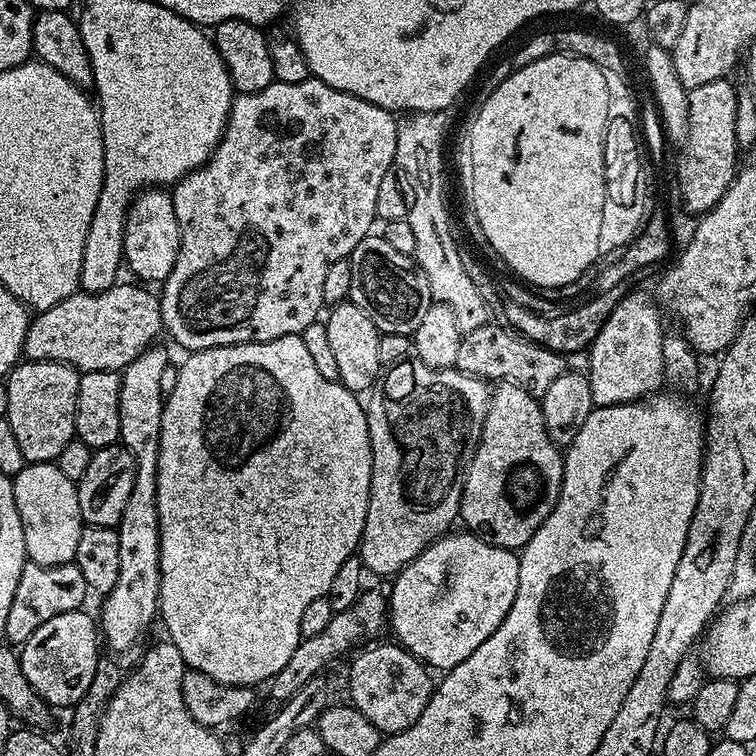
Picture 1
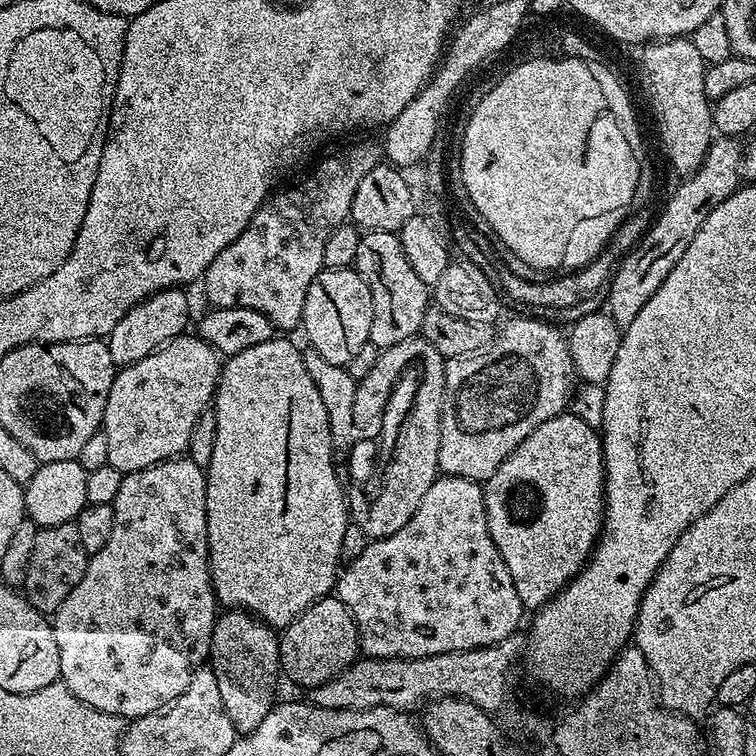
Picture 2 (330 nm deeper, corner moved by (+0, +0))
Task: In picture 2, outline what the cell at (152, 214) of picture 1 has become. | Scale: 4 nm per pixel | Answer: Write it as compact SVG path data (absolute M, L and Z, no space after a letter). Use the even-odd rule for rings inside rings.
M183 287L167 288L154 293L153 296L147 296L124 315L118 326L114 326L114 330L106 337L106 343L110 350L110 358L117 366L138 362L163 348L177 336L185 335L187 328L184 327L188 324L192 304L184 292L187 291Z

